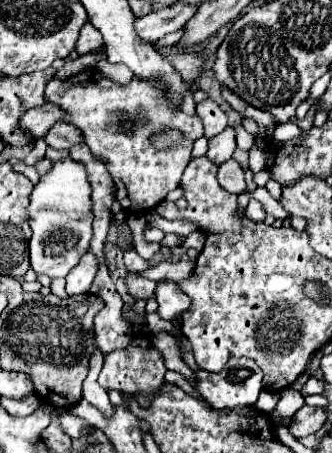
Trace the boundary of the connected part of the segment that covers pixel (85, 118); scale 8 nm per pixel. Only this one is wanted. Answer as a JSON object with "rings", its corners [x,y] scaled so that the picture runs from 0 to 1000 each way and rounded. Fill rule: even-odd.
{"rings":[[[256,152],[202,174],[154,174],[136,196],[136,227],[190,241],[190,267],[232,276],[274,338],[322,364],[352,417],[352,444],[377,466],[455,466],[503,426],[533,417],[551,373],[575,355],[581,316],[611,302],[605,263],[527,241],[467,174],[401,166],[401,179],[358,188],[328,170],[310,170],[292,152]],[[503,285],[551,294],[551,320],[521,320],[491,333],[467,329],[455,302]]]}

